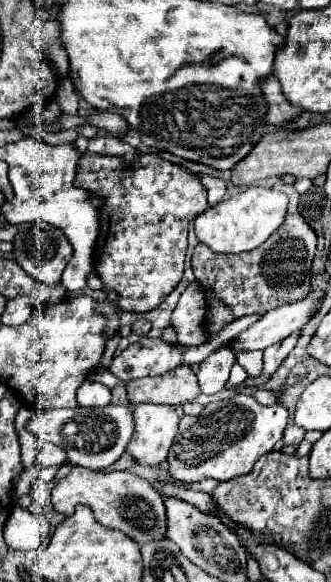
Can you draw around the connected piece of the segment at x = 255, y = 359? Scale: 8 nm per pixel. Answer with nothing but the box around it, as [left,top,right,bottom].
[238,351,262,377]

